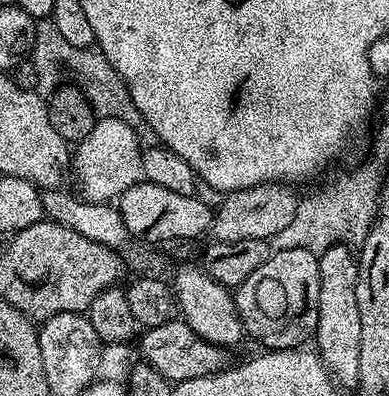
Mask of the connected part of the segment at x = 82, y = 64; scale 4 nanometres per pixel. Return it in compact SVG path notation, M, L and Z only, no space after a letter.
M37 19L35 26L36 40L33 42L30 61L36 65L41 75L46 76L46 73L52 71L56 64L66 64L76 71L77 76L82 80L80 81L80 86L97 119L123 121L136 134L136 138L141 143L143 149L159 145L156 132L153 131L148 120L144 119L144 114L136 107L135 101L132 100L131 94L123 82L123 78L112 68L112 64L108 63L101 50L95 47L88 49L76 48L75 45L69 44L68 40L57 31L54 22L50 19Z

